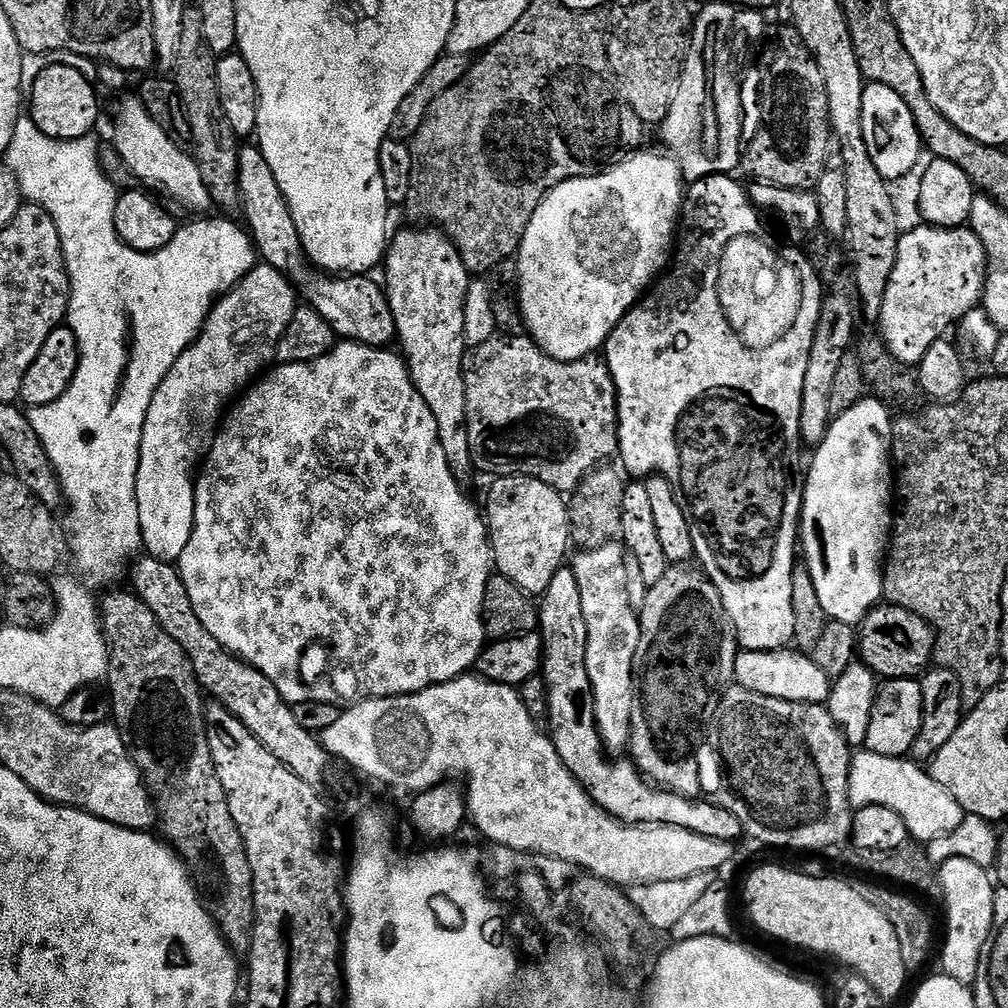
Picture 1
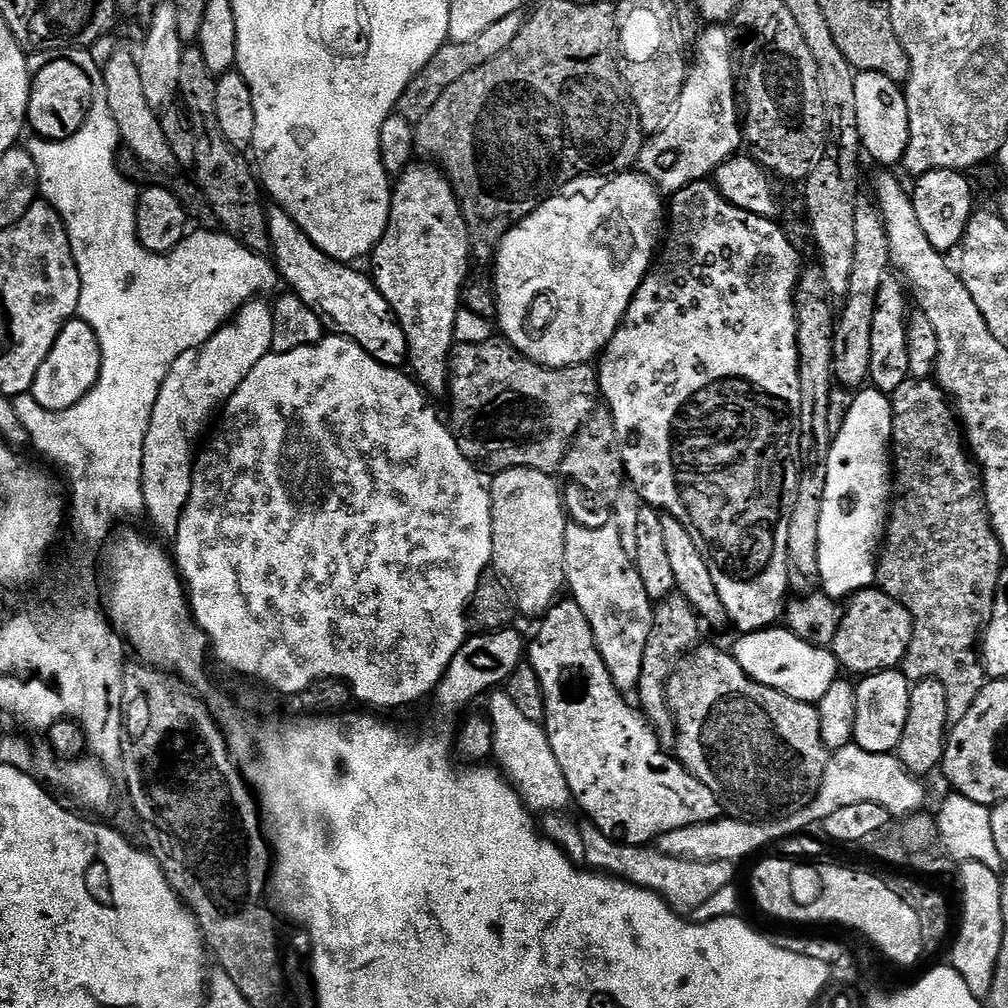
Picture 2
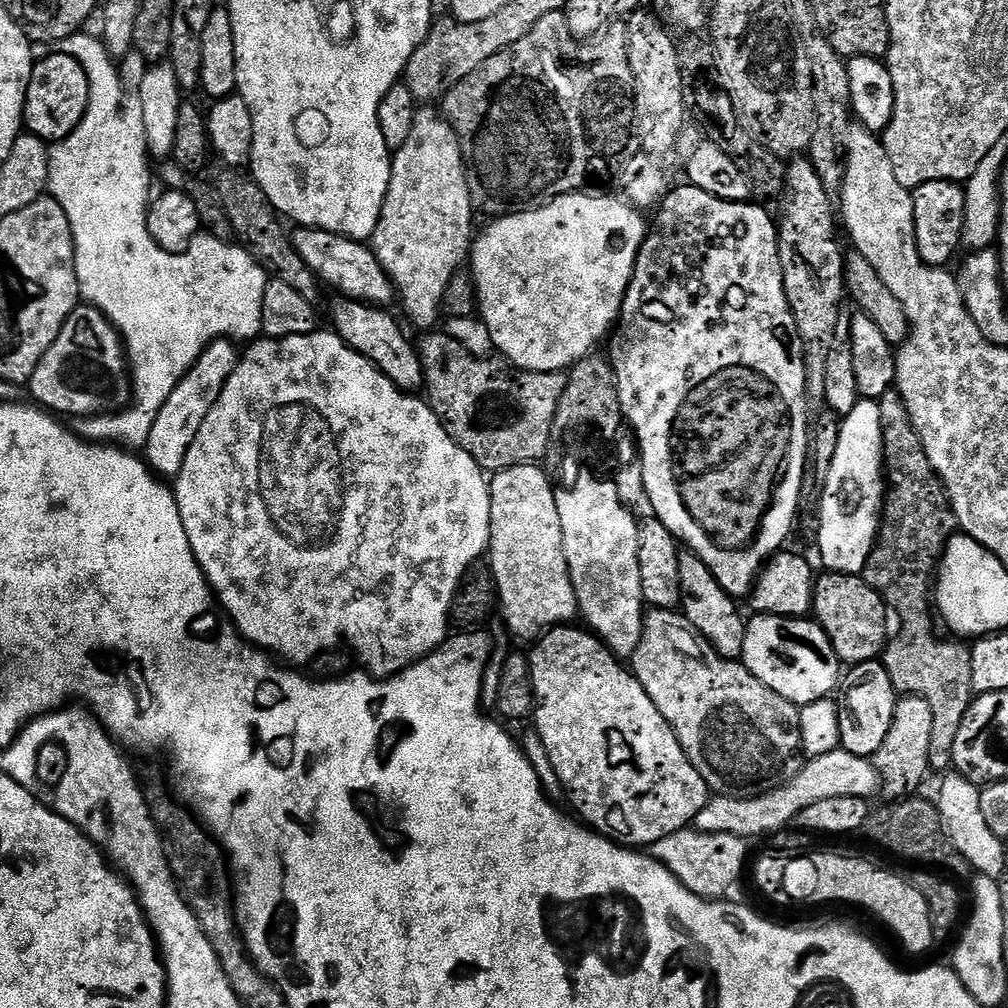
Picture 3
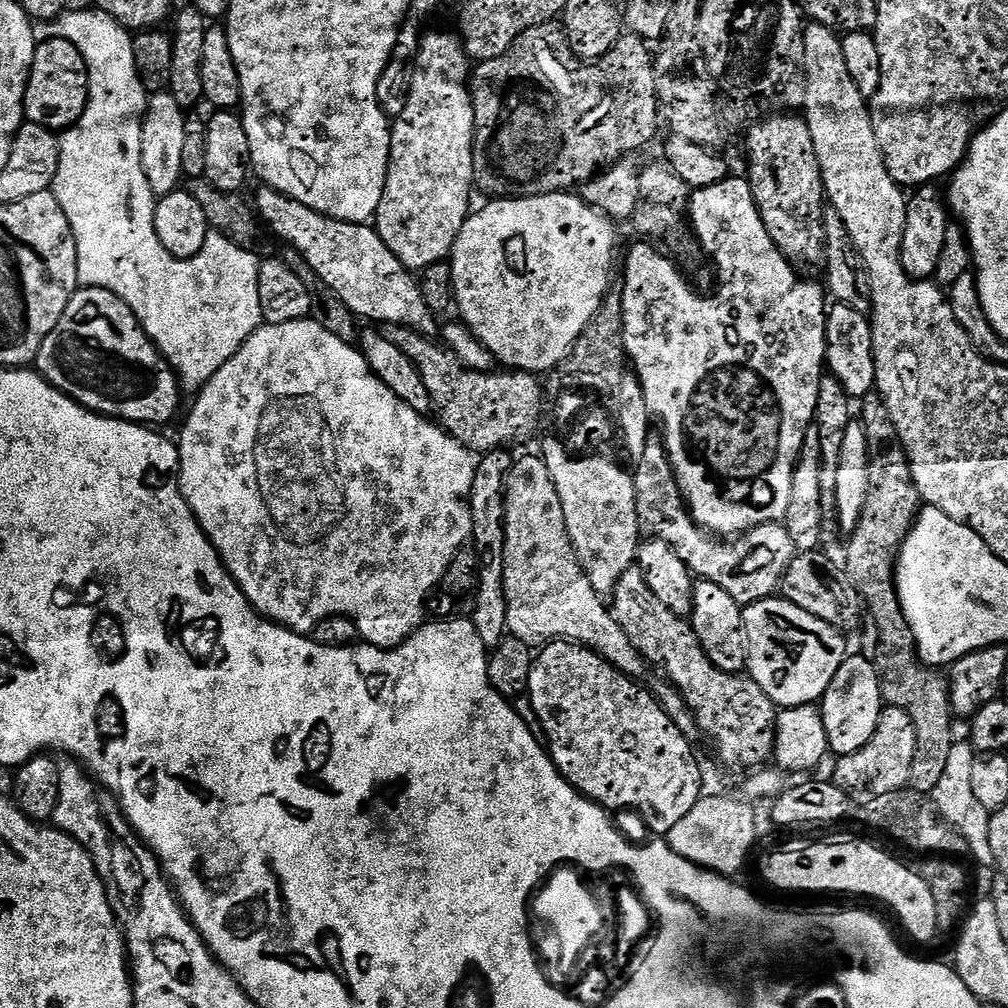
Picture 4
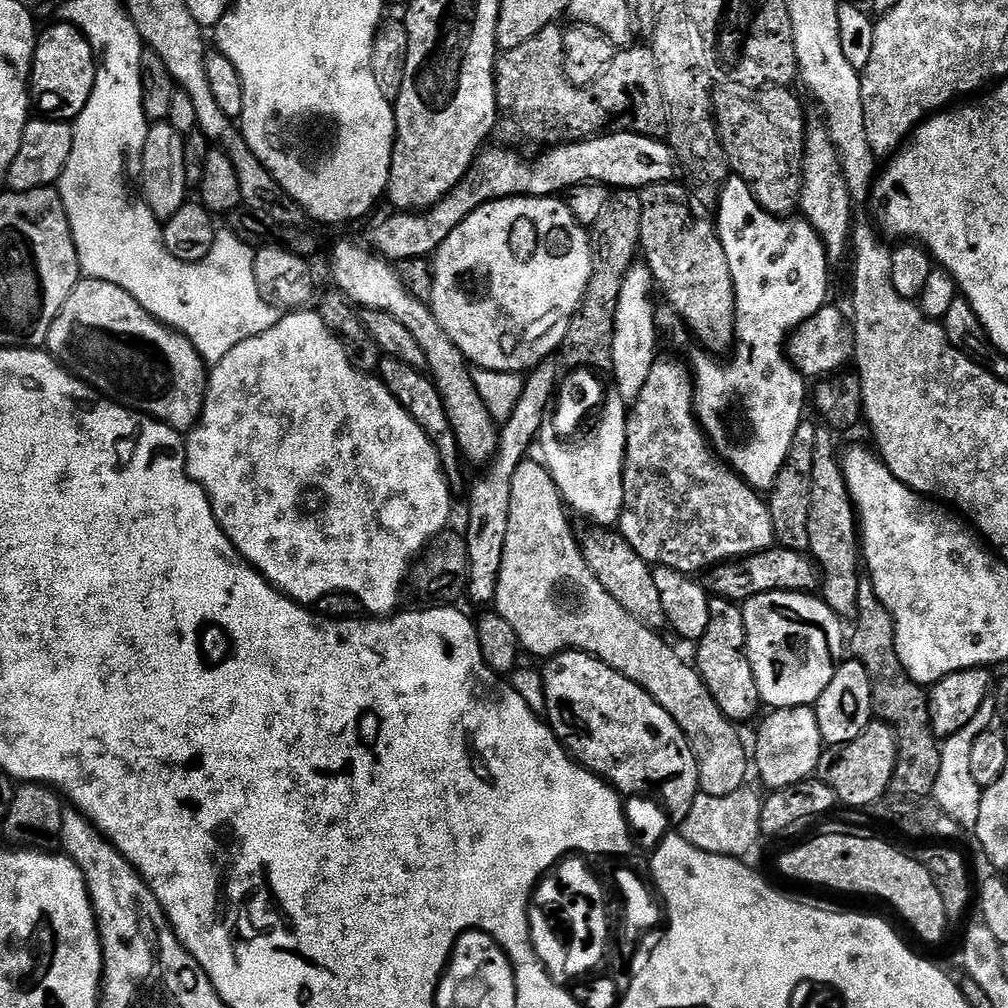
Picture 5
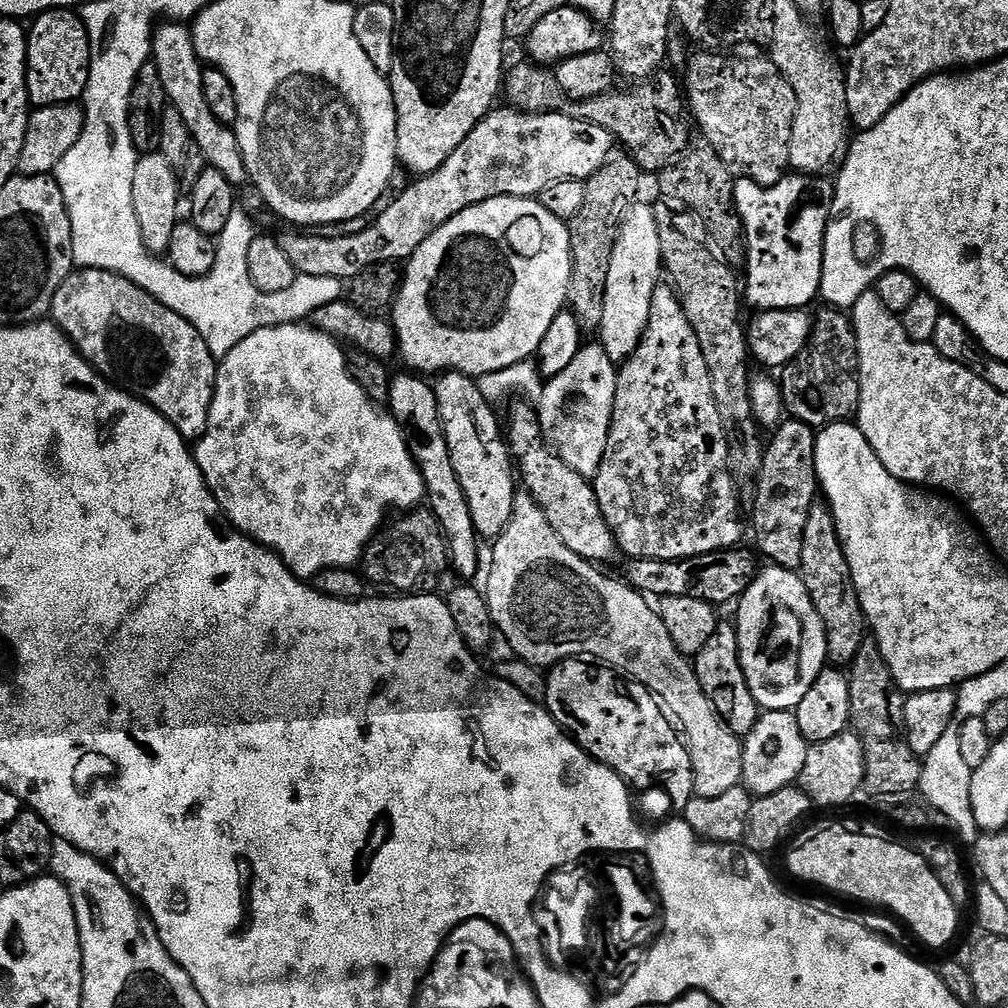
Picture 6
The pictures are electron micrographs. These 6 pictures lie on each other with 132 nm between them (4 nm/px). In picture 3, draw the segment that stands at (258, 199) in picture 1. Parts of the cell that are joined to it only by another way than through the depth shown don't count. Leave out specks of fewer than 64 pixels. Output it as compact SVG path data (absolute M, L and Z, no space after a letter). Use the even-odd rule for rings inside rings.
M336 298L332 304L332 324L337 336L350 345L355 352L367 360L390 382L394 382L404 392L419 393L424 387L424 371L420 354L415 343L408 341L406 333L394 317L380 306L363 304L361 300Z

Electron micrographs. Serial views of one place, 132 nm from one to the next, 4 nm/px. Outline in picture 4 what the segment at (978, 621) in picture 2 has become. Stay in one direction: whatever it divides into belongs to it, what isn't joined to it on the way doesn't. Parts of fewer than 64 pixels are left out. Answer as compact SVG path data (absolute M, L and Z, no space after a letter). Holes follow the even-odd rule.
M873 390L859 401L858 423L866 434L868 493L856 529L847 537L848 549L844 552L842 567L864 601L863 651L876 665L880 699L887 707L906 710L918 734L918 750L914 750L908 788L916 794L931 794L945 773L954 743L948 676L925 664L916 653L916 639L896 592L896 561L912 523L920 514L922 501L910 474L908 455L879 392Z

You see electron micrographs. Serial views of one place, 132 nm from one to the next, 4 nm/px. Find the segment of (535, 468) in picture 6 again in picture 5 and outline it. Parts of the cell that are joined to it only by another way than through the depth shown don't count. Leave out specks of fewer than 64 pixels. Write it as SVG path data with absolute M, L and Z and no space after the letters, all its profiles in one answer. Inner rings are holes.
M588 530L585 536L582 536L582 551L584 560L590 566L590 570L594 574L594 578L598 578L598 582L602 582L602 586L606 586L606 594L610 594L610 598L614 598L614 602L618 602L618 606L622 606L622 610L626 610L635 620L642 621L648 628L660 630L665 627L664 611L662 610L662 597L658 594L658 586L652 577L653 569L647 564L641 556L633 550L630 542L626 542L624 537L616 530Z

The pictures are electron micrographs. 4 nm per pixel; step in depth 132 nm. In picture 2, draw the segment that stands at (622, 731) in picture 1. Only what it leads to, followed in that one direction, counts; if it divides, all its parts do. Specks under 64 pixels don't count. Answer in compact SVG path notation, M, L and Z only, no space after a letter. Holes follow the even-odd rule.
M612 522L605 528L591 528L588 524L569 523L566 530L564 551L564 579L571 599L582 606L586 622L594 634L594 642L610 670L610 678L621 692L631 693L640 683L642 662L646 654L646 642L650 638L650 626L654 602L642 586L635 563L622 550L619 530Z

